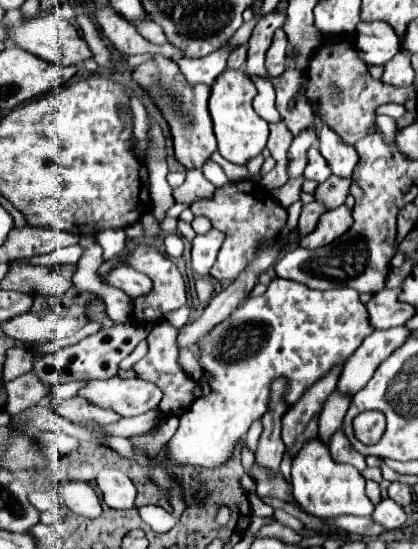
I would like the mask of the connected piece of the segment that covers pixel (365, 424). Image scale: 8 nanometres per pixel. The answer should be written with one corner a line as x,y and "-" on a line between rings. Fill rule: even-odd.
377,410
361,412
359,418
353,420
353,430
363,444
377,444
385,430
385,416

